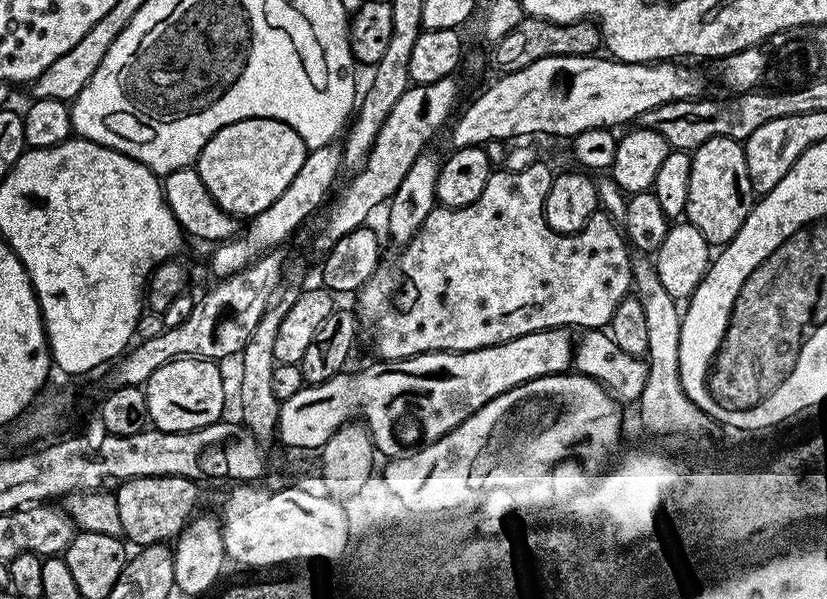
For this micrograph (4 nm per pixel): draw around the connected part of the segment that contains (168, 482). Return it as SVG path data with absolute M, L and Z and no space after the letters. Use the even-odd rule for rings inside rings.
M147 476L123 481L115 489L114 495L124 536L129 541L132 539L136 546L175 541L197 511L196 488L197 481L181 476Z

